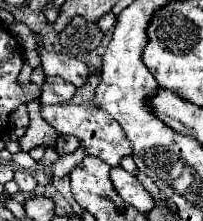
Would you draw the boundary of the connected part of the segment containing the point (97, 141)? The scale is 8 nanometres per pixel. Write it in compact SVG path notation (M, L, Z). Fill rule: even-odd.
M44 105L42 107L42 117L58 133L76 135L80 139L82 147L86 147L88 155L96 155L112 167L118 165L124 155L130 155L130 141L126 139L122 127L114 119L110 119L110 115L106 115L104 111L100 111L96 107L86 109L86 105Z

